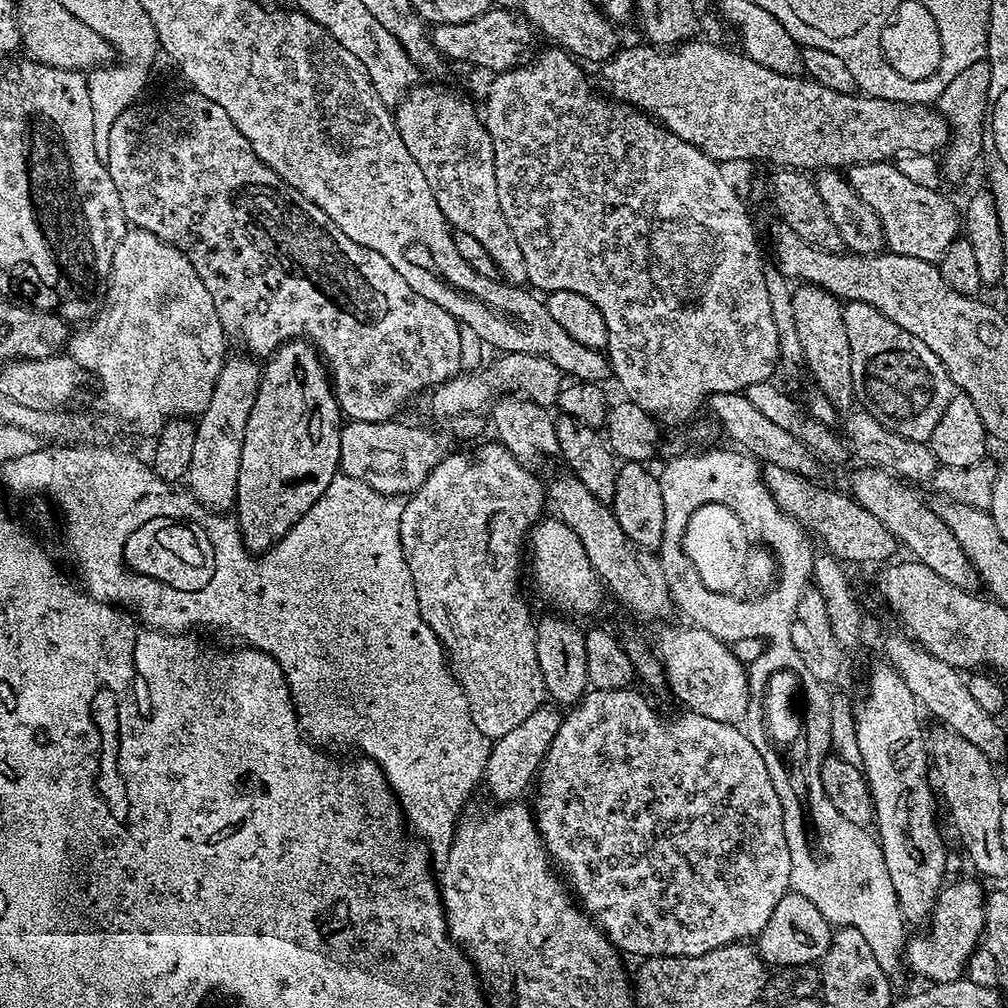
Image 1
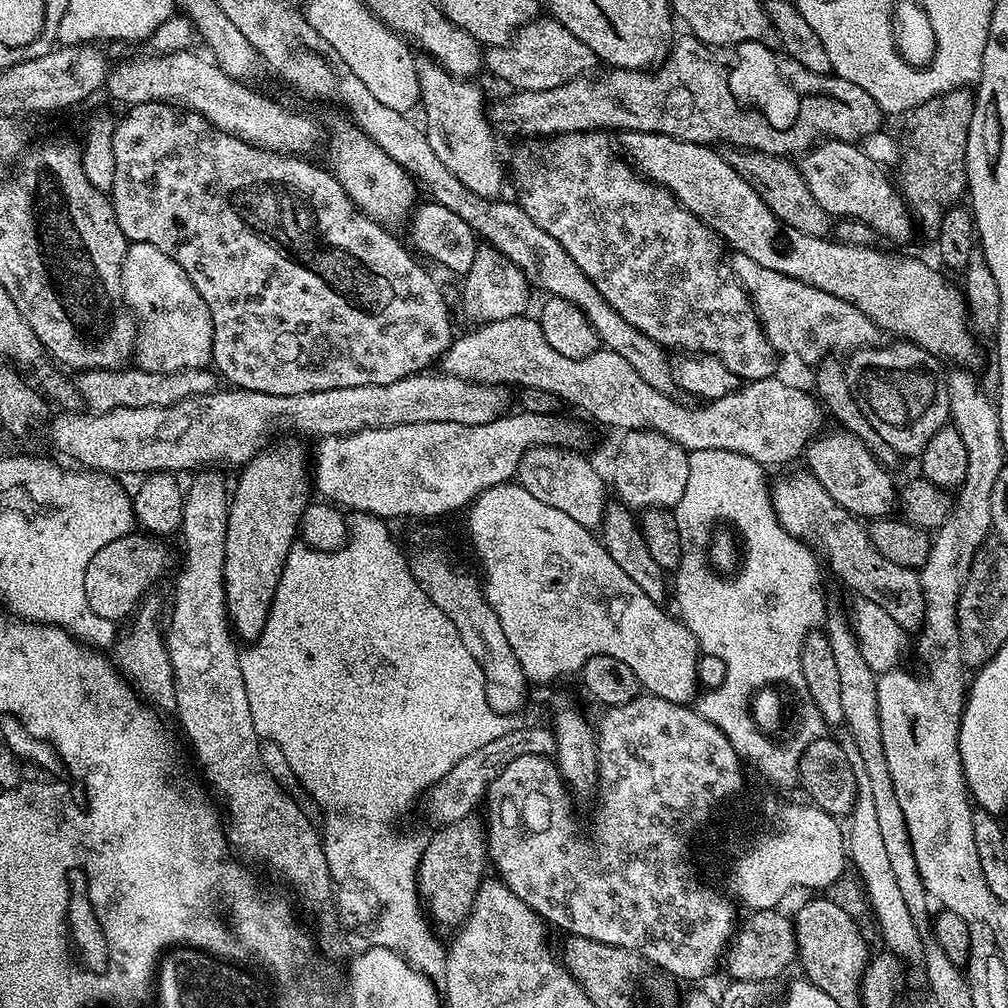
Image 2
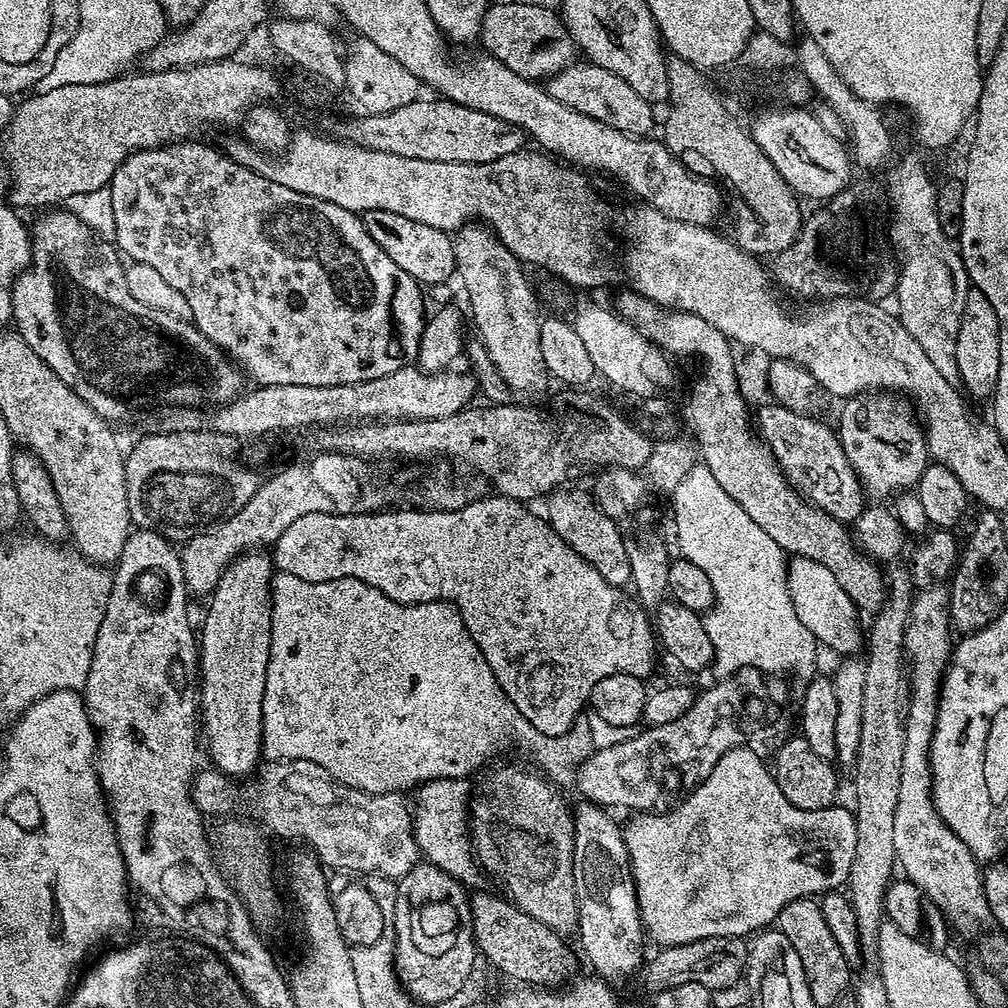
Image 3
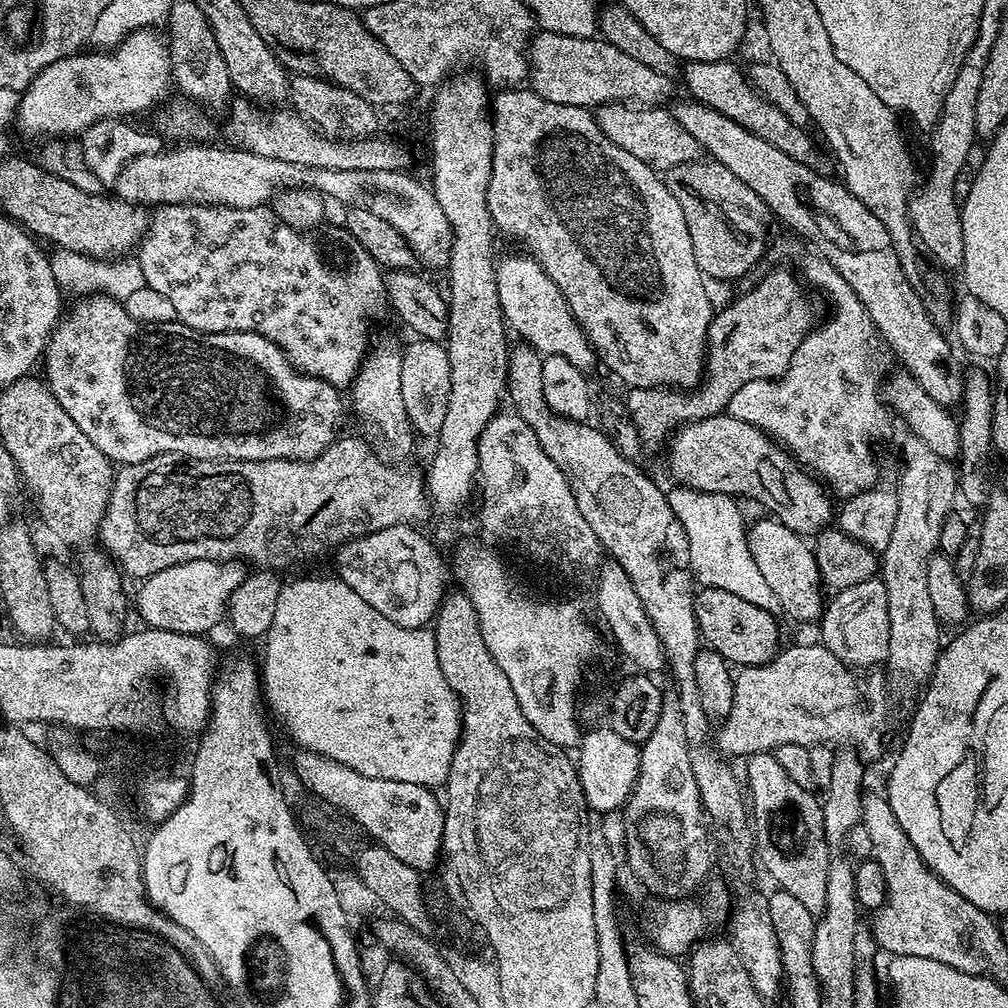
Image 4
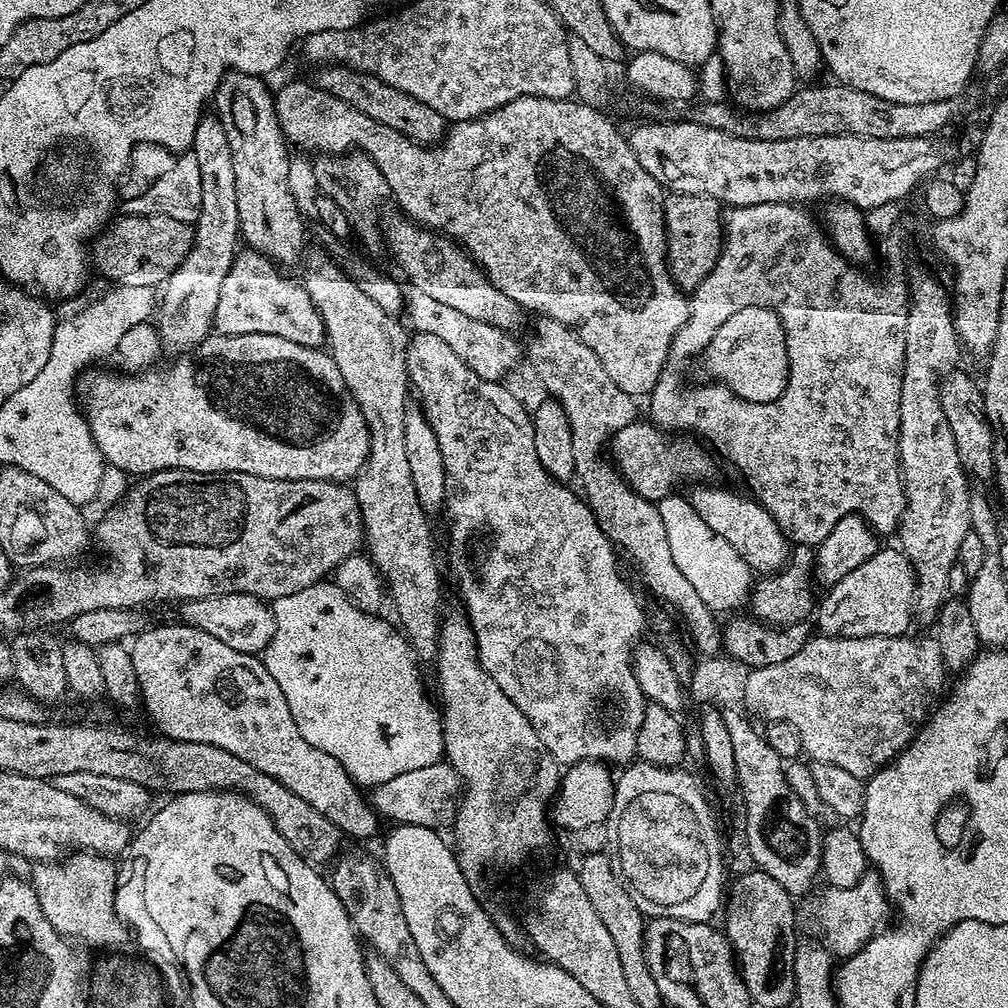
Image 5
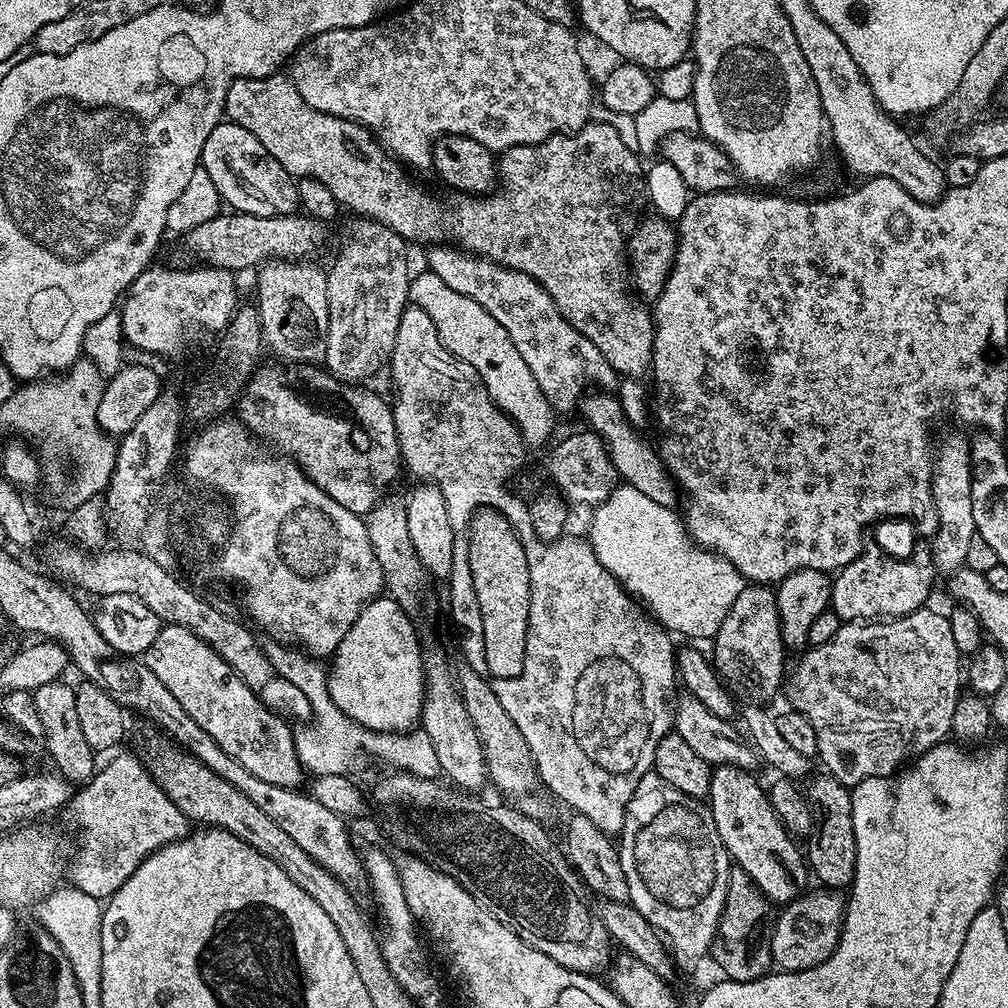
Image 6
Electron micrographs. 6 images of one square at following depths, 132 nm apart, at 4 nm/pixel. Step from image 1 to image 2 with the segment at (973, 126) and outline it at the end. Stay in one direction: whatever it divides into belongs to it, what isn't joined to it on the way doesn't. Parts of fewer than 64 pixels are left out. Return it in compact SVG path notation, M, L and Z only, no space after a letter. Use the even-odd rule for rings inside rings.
M955 88L922 102L903 117L904 137L899 137L898 140L898 170L900 170L898 187L901 196L908 201L908 211L912 213L919 231L921 228L930 238L938 236L939 224L942 222L943 216L948 210L959 205L965 195L968 186L968 175L964 169L966 166L966 142L975 105L975 95L968 88Z

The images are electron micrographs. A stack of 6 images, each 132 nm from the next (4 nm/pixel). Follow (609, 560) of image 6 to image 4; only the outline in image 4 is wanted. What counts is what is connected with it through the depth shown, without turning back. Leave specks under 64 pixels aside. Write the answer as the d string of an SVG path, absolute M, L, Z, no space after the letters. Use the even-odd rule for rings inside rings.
M683 486L673 487L673 492L667 493L670 506L674 510L676 520L682 522L686 530L688 539L688 549L690 550L690 562L688 567L693 573L705 572L708 576L713 576L715 587L722 590L730 590L730 594L738 594L738 598L746 598L746 602L754 602L754 606L762 606L766 611L775 613L778 605L774 598L774 590L770 590L770 585L766 583L766 578L762 578L761 571L758 570L758 562L750 554L748 545L748 534L746 531L746 520L740 513L740 508L735 499L730 496L723 496L717 492L699 492L693 488Z

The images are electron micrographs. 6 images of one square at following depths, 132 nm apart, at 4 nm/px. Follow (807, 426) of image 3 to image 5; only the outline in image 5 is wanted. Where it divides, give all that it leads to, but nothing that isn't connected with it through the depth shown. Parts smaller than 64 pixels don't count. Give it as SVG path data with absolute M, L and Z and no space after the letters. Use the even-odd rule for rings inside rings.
M651 422L640 423L622 426L610 441L610 456L612 452L615 467L639 496L659 502L664 496L673 495L683 480L689 480L692 486L711 481L708 479L715 474L717 461L699 439L673 438Z

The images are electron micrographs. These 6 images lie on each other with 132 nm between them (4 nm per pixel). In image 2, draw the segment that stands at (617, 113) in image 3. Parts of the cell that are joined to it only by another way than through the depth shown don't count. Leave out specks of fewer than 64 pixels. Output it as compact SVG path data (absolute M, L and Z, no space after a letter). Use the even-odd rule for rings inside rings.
M537 18L522 26L508 44L489 47L483 53L482 60L500 80L509 84L509 89L518 92L537 92L554 90L571 80L578 80L589 75L592 67L598 64L595 54L578 42L562 22L554 18Z

